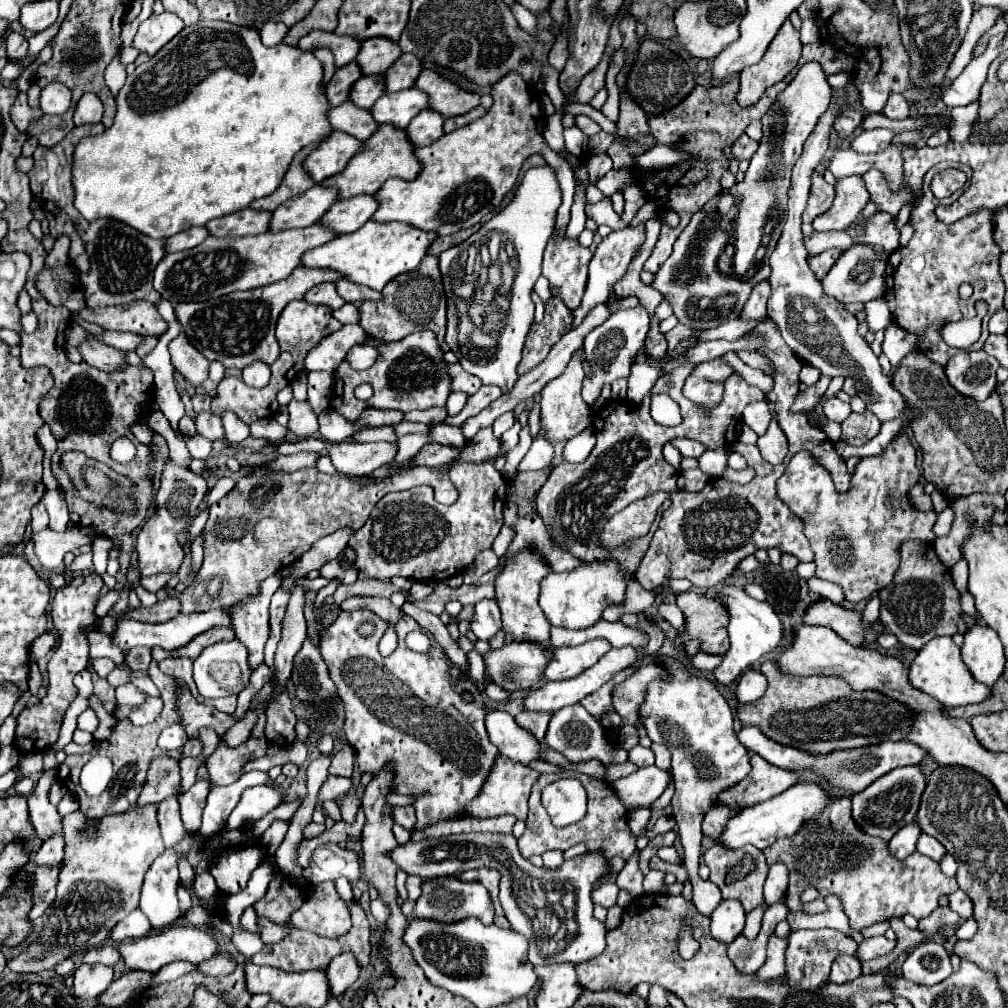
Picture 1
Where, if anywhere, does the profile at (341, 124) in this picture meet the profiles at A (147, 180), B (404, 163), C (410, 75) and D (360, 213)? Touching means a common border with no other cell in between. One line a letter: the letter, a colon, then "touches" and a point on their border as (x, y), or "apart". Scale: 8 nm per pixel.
A: touches (329, 120)
B: touches (373, 134)
C: apart
D: apart

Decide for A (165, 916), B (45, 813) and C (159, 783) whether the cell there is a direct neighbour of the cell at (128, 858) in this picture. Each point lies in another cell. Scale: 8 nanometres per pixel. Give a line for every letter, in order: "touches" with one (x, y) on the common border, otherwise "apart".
A: touches (144, 877)
B: touches (62, 825)
C: touches (146, 805)

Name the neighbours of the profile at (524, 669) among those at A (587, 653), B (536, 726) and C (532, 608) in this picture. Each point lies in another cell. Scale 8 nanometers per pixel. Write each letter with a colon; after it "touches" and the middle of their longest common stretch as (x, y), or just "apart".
A: touches (547, 662)
B: apart
C: touches (528, 642)

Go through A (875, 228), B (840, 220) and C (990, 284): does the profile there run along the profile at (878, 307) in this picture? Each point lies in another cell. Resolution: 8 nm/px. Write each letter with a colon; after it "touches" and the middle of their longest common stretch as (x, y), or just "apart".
A: apart
B: apart
C: touches (889, 309)

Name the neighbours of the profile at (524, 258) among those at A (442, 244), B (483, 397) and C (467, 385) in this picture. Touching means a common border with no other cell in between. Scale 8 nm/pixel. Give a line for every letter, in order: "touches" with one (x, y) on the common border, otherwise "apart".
A: touches (453, 245)
B: touches (494, 384)
C: touches (469, 372)

